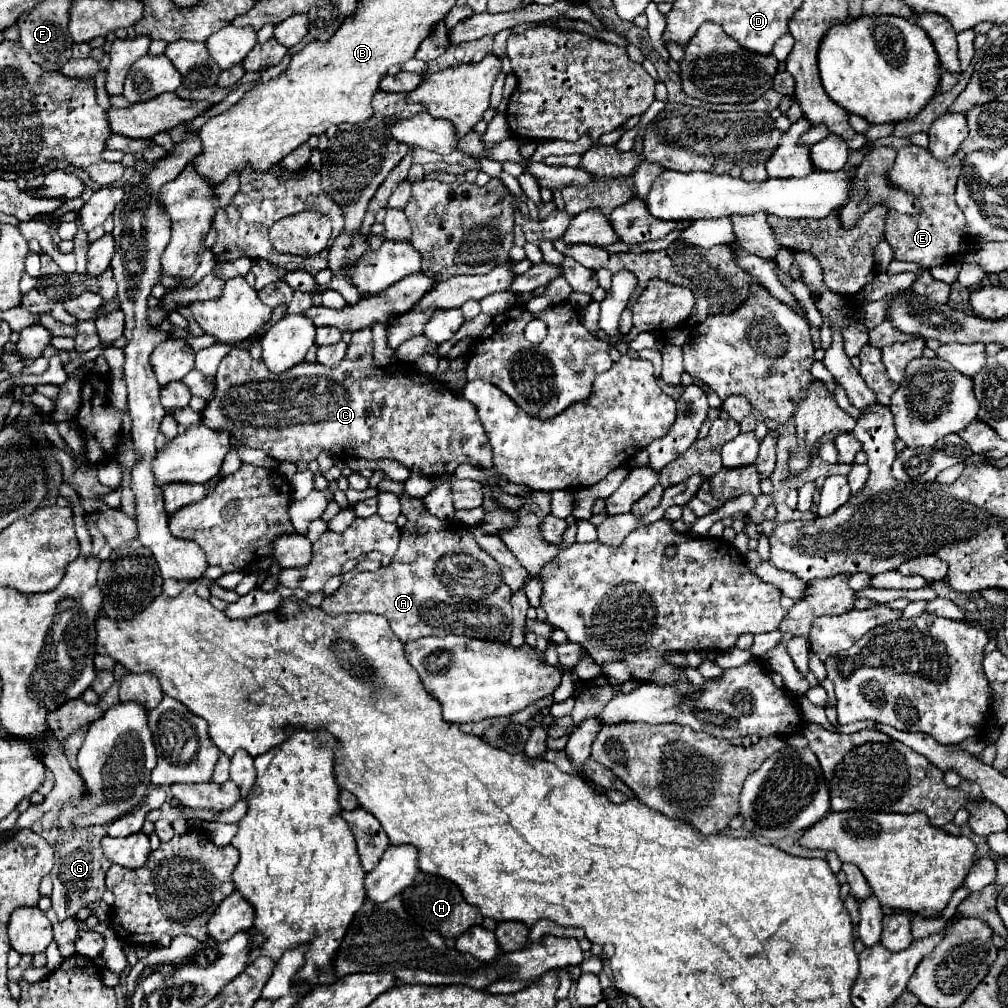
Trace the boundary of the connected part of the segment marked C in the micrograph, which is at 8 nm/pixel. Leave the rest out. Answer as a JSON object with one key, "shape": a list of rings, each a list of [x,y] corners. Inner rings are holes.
{"shape":[[[361,329],[353,333],[345,359],[339,367],[327,371],[319,377],[291,377],[289,371],[273,375],[267,371],[263,361],[253,361],[247,349],[233,347],[221,361],[217,369],[215,397],[203,411],[203,423],[215,431],[225,431],[231,437],[231,447],[251,447],[263,449],[269,457],[277,461],[311,461],[317,459],[321,451],[329,451],[343,459],[395,459],[405,465],[411,473],[425,477],[441,477],[445,473],[455,473],[461,463],[471,463],[481,469],[493,467],[491,445],[487,443],[487,433],[479,423],[475,407],[445,389],[435,377],[423,377],[413,373],[403,365],[391,365],[385,369],[373,363],[373,337],[371,329]]]}

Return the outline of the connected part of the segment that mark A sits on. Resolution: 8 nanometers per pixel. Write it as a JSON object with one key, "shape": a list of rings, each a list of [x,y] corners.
{"shape":[[[403,493],[399,499],[401,513],[407,517],[407,523],[401,531],[401,543],[397,553],[393,555],[391,565],[381,567],[373,573],[357,573],[347,585],[341,585],[333,597],[323,599],[321,609],[331,617],[343,613],[383,615],[401,643],[417,641],[427,635],[465,635],[507,643],[511,637],[511,589],[503,583],[495,559],[477,545],[475,537],[471,535],[471,531],[467,531],[467,527],[453,521],[441,521],[427,513],[423,499],[409,497],[407,493]]]}

